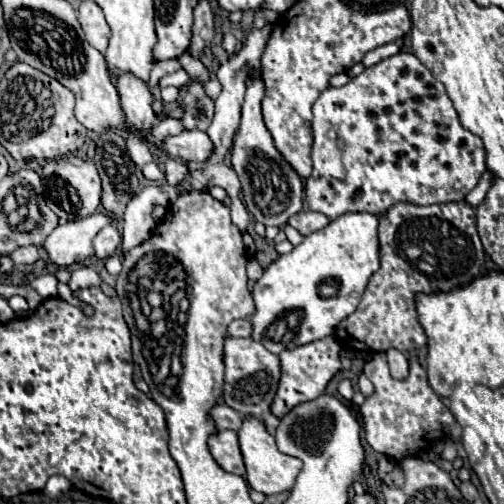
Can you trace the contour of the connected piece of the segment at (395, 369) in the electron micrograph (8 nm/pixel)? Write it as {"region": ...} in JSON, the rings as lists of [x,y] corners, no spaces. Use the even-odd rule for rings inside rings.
{"region":[[[390,349],[390,351],[386,351],[386,357],[388,357],[392,377],[394,379],[406,379],[408,377],[408,359],[406,359],[406,355],[396,351],[396,349]]]}

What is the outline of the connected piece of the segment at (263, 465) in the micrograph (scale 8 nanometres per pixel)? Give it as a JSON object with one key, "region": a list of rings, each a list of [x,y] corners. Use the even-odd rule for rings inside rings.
{"region":[[[248,417],[246,423],[242,425],[242,429],[238,431],[238,437],[240,437],[240,449],[244,455],[244,463],[246,463],[246,479],[248,479],[250,487],[264,495],[278,495],[278,493],[290,491],[298,471],[302,469],[302,463],[298,463],[298,459],[282,455],[278,451],[274,437],[266,431],[264,423]]]}

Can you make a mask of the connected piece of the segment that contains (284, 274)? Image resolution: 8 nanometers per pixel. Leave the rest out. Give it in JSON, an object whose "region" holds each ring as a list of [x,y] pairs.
{"region":[[[350,213],[334,219],[326,229],[314,231],[312,235],[304,237],[300,245],[296,245],[290,253],[278,255],[276,261],[264,269],[264,275],[254,283],[252,299],[254,299],[254,313],[248,317],[252,323],[252,339],[262,343],[270,353],[280,353],[284,349],[294,349],[316,339],[324,339],[334,333],[336,325],[346,319],[346,315],[354,313],[362,291],[370,275],[380,267],[380,251],[378,251],[378,217],[376,215],[362,215]]]}

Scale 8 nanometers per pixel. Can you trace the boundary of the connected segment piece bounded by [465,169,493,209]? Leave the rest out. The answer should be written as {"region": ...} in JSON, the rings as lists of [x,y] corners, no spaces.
{"region":[[[486,169],[482,174],[478,185],[465,197],[465,200],[472,208],[476,209],[476,207],[483,201],[490,188],[492,180],[491,173]]]}

